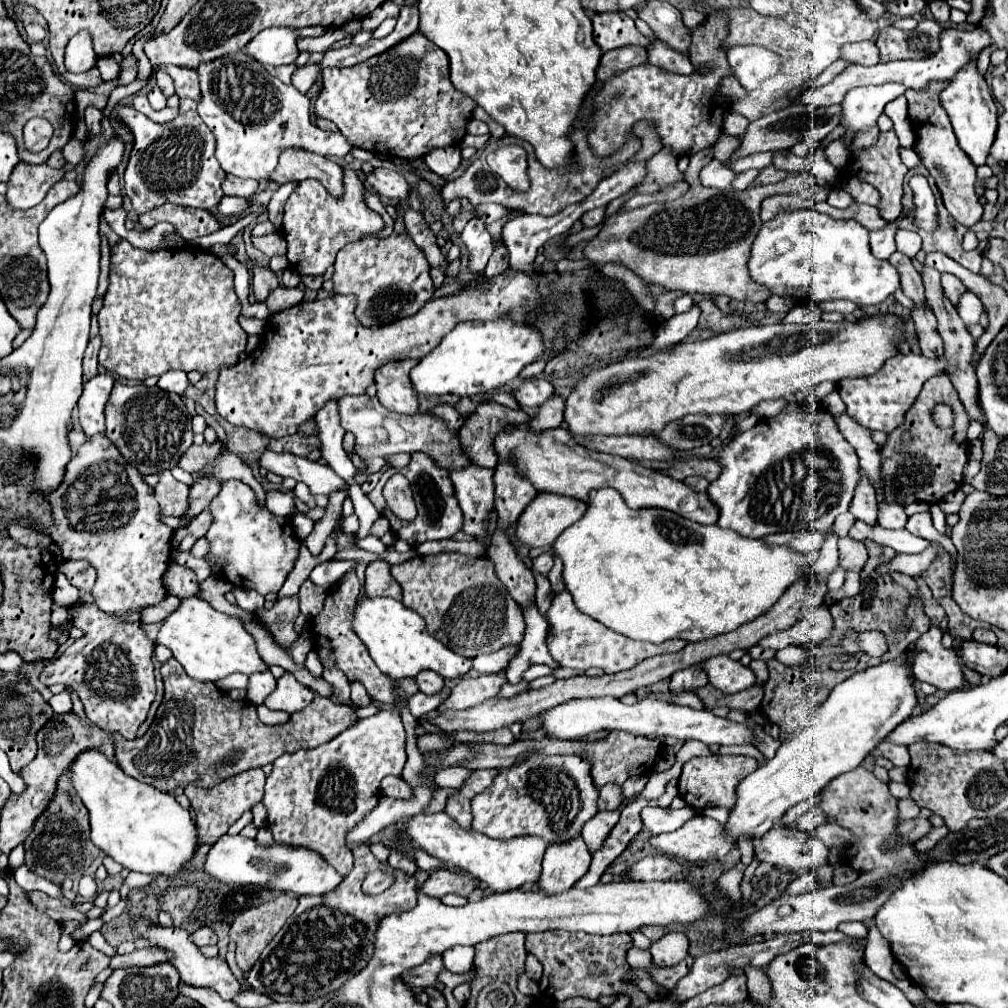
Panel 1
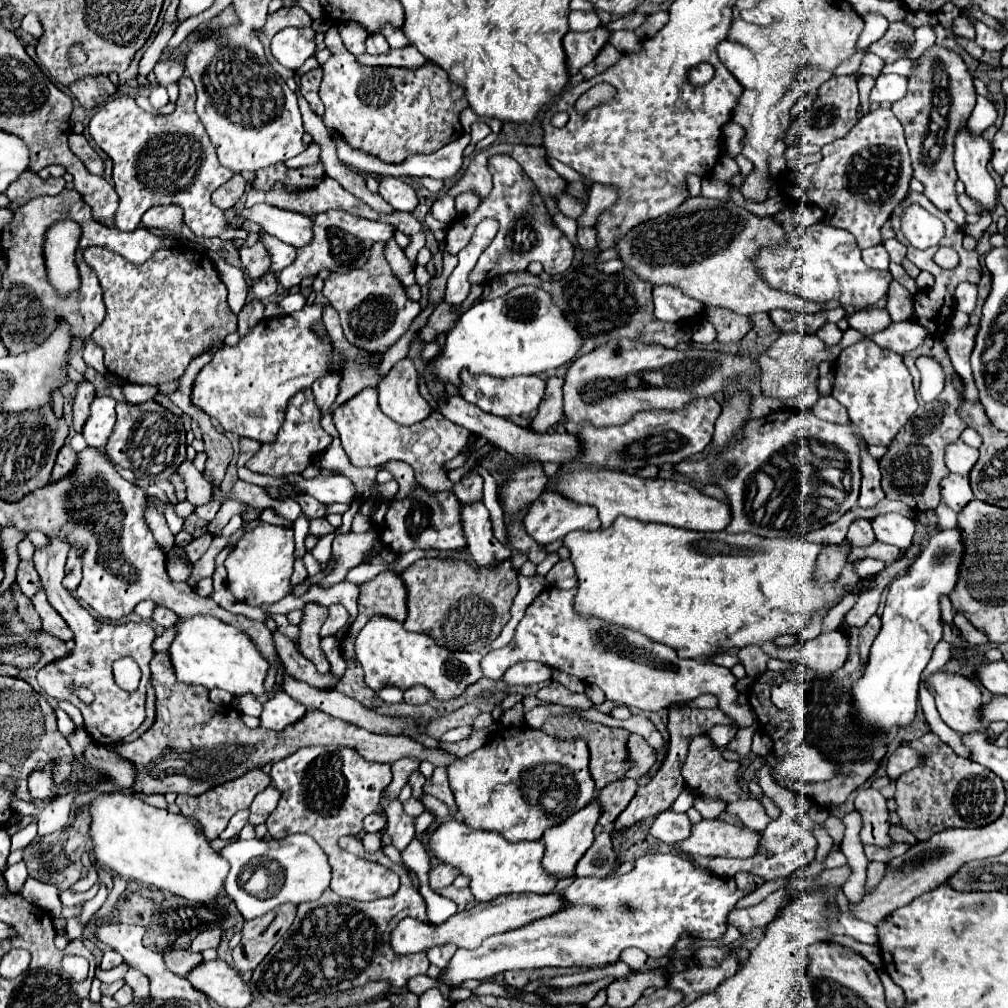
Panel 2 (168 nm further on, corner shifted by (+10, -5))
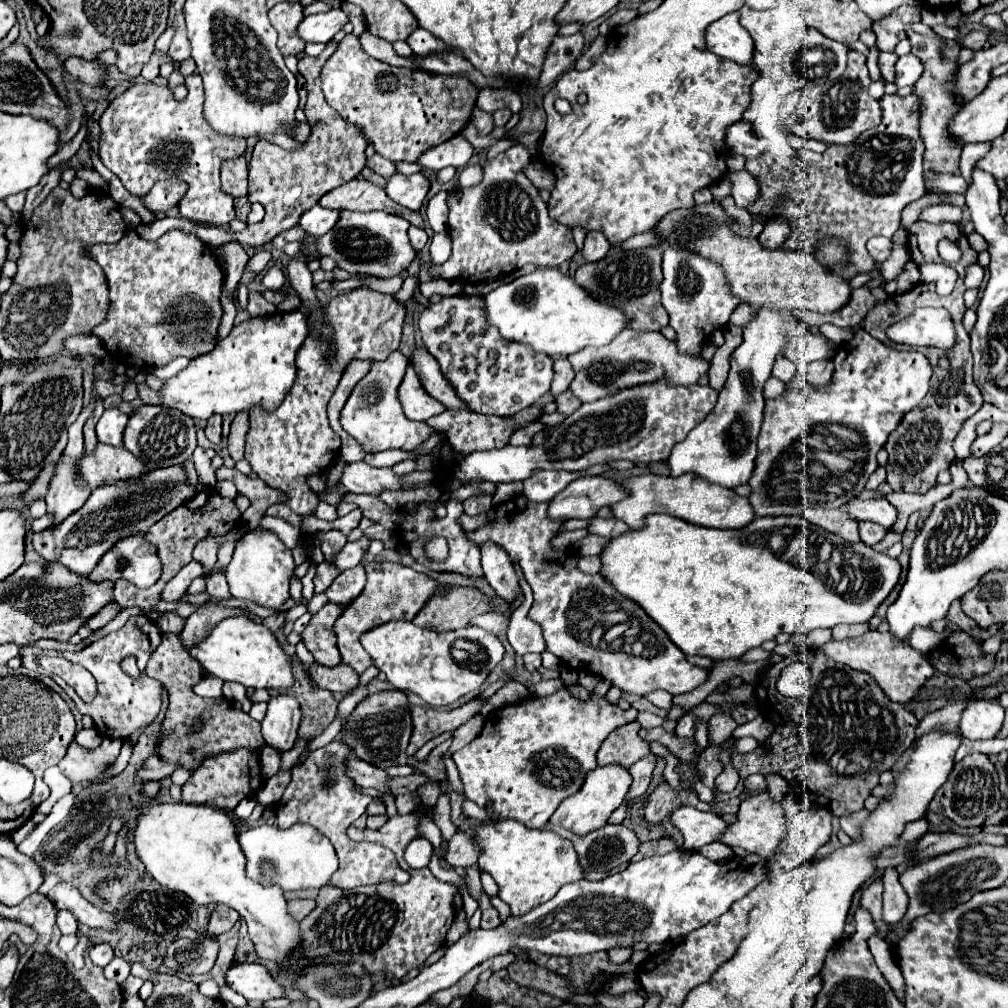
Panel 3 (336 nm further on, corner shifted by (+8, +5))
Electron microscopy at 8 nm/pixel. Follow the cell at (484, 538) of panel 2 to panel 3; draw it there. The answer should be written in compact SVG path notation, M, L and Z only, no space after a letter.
M483 544L481 566L495 594L507 600L509 606L513 606L517 592L519 592L519 580L517 580L517 574L511 566L509 554L505 552L505 548L497 548L497 544Z

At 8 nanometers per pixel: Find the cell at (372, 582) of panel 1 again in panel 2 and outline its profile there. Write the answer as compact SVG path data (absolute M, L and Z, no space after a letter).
M383 572L375 580L361 586L359 596L359 614L355 622L349 626L347 636L339 644L343 660L355 660L353 642L359 634L359 630L373 618L373 616L385 616L395 618L397 622L405 622L407 618L407 588L403 586L403 580L395 572Z

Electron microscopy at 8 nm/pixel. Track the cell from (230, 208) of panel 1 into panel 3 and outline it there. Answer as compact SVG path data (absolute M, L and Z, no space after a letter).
M313 206L307 212L301 214L301 220L297 222L309 236L323 236L325 232L329 232L329 228L335 226L335 222L339 220L339 212L337 210L329 210L329 208L321 208L321 206Z

